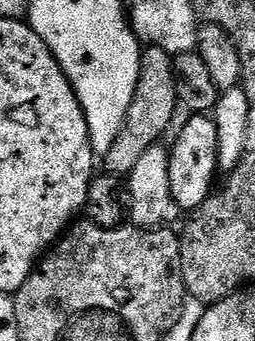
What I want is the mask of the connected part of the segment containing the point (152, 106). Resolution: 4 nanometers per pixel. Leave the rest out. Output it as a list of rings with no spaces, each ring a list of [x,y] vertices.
[[[158,45],[145,46],[142,50],[140,75],[137,76],[133,103],[129,107],[124,127],[102,159],[107,167],[105,170],[109,174],[129,176],[132,168],[136,167],[137,160],[144,155],[145,151],[163,138],[180,100],[178,89],[180,90],[180,83],[174,70],[173,56]]]

